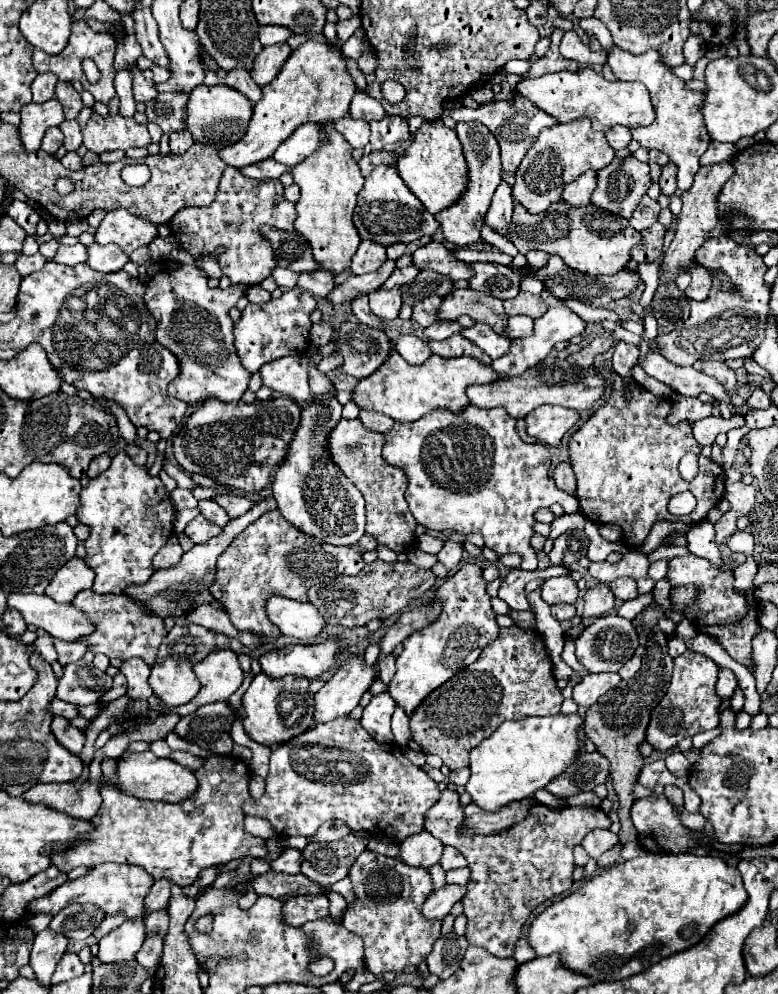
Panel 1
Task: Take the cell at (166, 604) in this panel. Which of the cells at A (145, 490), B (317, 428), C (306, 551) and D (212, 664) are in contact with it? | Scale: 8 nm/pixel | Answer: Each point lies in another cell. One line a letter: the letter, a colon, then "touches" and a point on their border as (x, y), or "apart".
A: touches (138, 583)
B: touches (275, 501)
C: touches (227, 548)
D: apart

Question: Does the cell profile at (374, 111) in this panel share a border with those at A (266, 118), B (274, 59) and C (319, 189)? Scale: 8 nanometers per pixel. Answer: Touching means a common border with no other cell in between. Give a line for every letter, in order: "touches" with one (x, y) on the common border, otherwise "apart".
A: touches (349, 103)
B: apart
C: apart

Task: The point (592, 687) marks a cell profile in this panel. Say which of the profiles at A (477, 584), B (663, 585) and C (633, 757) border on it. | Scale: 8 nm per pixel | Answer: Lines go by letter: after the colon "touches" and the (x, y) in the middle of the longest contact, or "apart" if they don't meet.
A: apart
B: apart
C: touches (605, 693)

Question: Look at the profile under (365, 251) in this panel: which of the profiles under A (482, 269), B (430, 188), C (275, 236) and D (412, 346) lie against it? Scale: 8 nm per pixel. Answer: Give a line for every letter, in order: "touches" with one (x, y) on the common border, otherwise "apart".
A: apart
B: apart
C: apart
D: apart

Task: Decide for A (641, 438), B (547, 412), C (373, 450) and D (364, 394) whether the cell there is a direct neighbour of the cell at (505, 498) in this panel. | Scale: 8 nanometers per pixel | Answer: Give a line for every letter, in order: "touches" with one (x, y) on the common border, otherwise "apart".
A: touches (578, 502)
B: touches (543, 443)
C: touches (404, 478)
D: touches (432, 411)

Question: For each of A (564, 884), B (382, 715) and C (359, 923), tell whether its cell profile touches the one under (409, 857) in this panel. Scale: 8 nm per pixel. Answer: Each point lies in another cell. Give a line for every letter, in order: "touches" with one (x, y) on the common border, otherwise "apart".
A: touches (432, 835)
B: apart
C: touches (411, 865)

